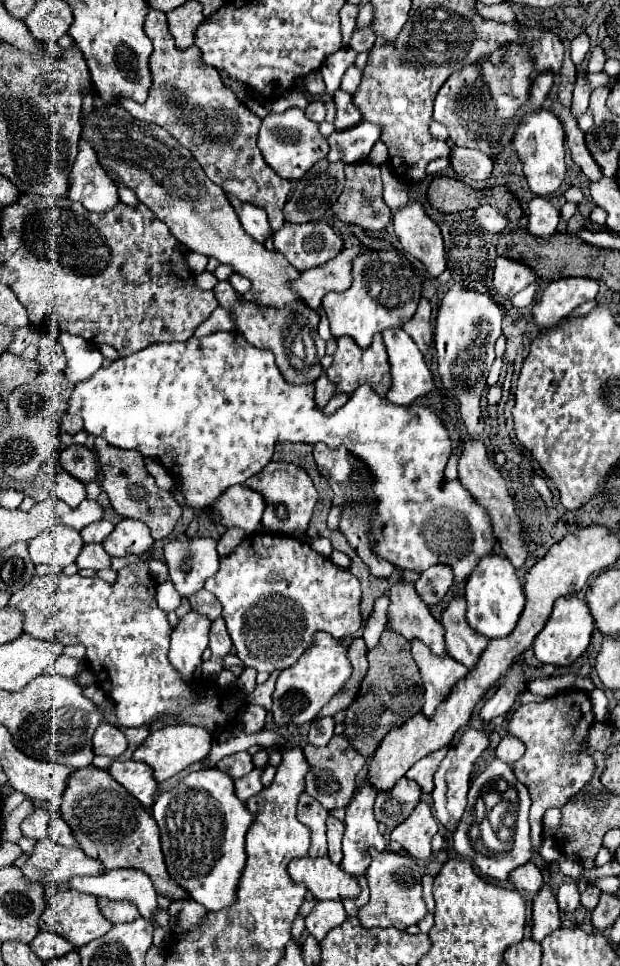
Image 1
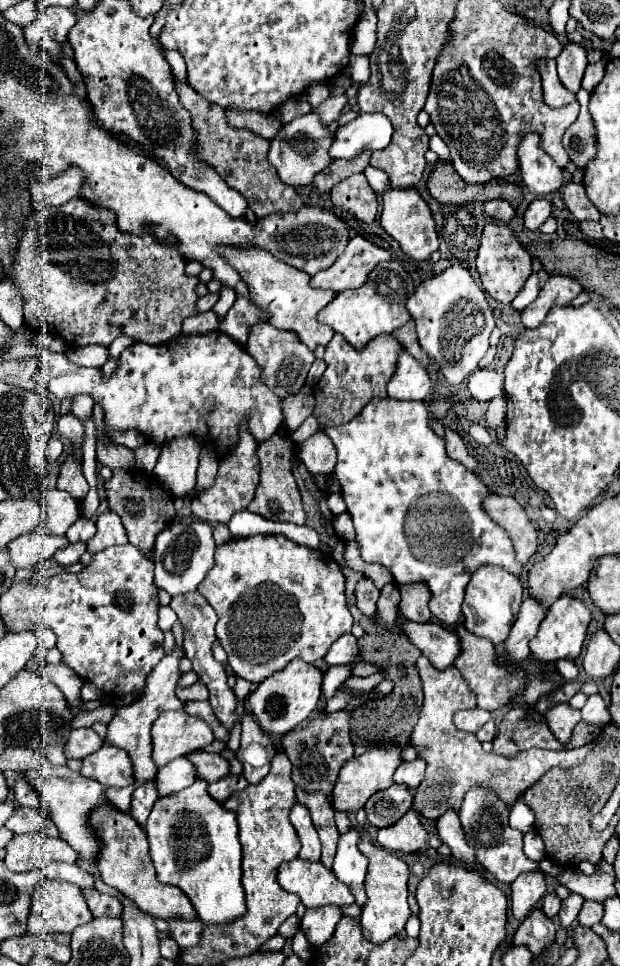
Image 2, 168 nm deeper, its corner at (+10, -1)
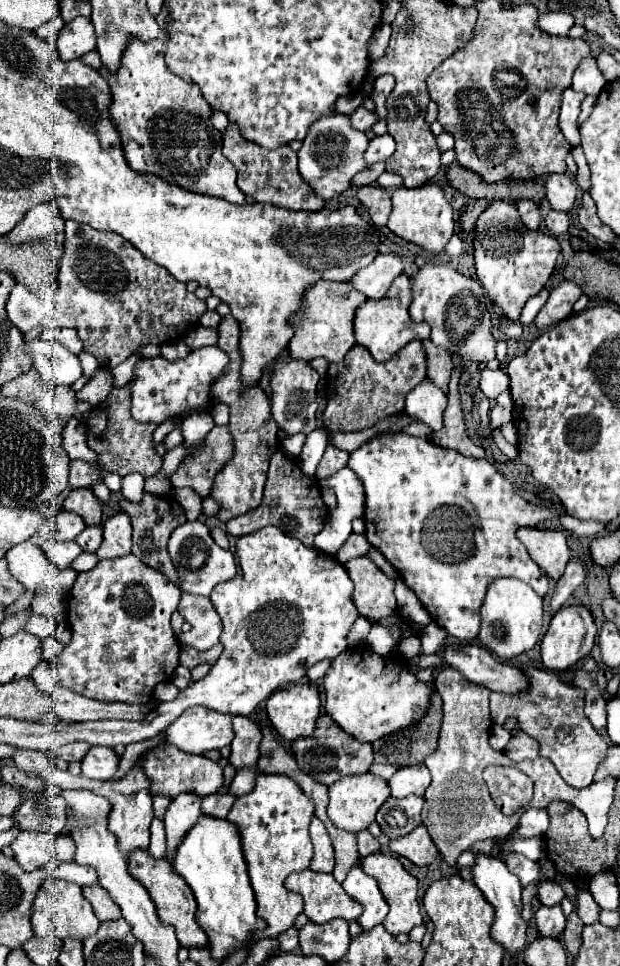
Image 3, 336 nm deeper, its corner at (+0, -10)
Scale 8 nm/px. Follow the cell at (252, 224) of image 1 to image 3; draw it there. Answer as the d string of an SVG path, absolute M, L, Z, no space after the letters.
M166 33L154 41L130 39L116 71L110 71L104 65L98 69L98 73L110 85L112 101L108 107L108 115L116 125L126 159L138 173L154 173L154 175L166 179L168 183L180 185L188 191L202 193L202 195L206 193L212 197L226 199L234 205L244 205L246 197L236 187L234 165L222 155L222 137L220 137L220 131L210 121L208 103L204 101L198 87L194 87L194 83L188 83L186 79L182 79L180 75L176 75L168 69L164 55L166 55Z

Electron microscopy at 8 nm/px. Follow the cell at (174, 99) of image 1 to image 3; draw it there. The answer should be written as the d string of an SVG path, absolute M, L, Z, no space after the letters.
M230 123L222 133L222 151L224 157L238 171L238 189L242 189L244 195L252 197L256 203L270 203L274 207L284 207L294 211L318 211L324 207L324 201L312 195L310 187L298 175L296 151L292 151L288 145L278 147L274 151L264 149L258 143L244 139L238 125Z

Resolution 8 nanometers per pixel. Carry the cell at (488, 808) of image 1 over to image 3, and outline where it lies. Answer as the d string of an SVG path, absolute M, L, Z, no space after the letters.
M510 853L504 859L506 859L504 865L508 867L510 873L514 873L520 879L522 887L528 887L530 883L536 883L536 881L542 879L542 869L536 861L530 861L530 859L526 859L524 855L518 855L518 853L516 855Z

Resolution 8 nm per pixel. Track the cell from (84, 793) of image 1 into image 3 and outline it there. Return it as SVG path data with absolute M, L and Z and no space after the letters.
M136 849L130 853L128 857L128 873L146 887L146 891L150 893L150 899L156 905L158 917L162 919L162 923L166 925L174 925L176 929L176 937L180 941L182 947L202 947L208 943L206 933L200 929L200 925L194 919L196 913L196 899L192 895L192 891L186 887L186 883L182 883L182 879L178 879L178 875L174 875L174 869L170 867L168 859L156 859L150 855L148 849Z

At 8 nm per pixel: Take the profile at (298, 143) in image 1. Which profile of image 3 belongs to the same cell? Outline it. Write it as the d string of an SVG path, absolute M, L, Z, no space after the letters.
M330 115L308 129L308 135L298 151L298 171L302 179L312 187L316 197L328 201L350 187L350 179L368 167L362 159L366 143L366 135L350 127L350 119L346 115Z

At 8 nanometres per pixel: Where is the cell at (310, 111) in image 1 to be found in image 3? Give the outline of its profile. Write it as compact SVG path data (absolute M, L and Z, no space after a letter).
M360 105L360 107L350 115L350 121L352 121L352 127L354 127L354 129L366 131L366 129L370 129L370 127L378 121L378 117L376 117L372 111L368 111L364 105Z

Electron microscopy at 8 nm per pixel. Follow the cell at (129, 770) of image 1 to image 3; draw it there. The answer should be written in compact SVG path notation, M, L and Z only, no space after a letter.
M94 747L86 759L82 759L82 775L98 781L112 781L120 765L120 755L112 747Z

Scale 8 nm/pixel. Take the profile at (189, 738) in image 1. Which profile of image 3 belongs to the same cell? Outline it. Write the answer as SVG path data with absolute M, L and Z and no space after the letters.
M208 707L186 709L166 729L166 741L190 755L202 755L210 749L222 749L232 743L232 737L232 715Z

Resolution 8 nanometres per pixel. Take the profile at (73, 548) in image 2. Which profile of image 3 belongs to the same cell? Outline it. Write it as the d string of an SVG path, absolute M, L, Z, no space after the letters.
M38 541L38 543L46 549L46 553L48 553L50 561L54 563L56 569L66 569L66 567L70 567L72 561L82 553L82 547L78 547L74 541L70 541L70 543Z

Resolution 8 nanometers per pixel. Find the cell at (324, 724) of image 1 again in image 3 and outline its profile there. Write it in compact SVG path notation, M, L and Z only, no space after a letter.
M356 647L352 655L342 653L334 659L332 669L324 677L324 689L326 713L346 733L372 743L418 721L428 707L432 683L418 683L400 657L378 657L368 647Z

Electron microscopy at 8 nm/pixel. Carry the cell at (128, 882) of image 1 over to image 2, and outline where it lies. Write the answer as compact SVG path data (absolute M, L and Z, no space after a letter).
M50 862L42 874L46 878L58 878L58 880L66 880L72 882L80 888L94 888L94 876L86 870L82 870L78 864L64 864L64 862Z

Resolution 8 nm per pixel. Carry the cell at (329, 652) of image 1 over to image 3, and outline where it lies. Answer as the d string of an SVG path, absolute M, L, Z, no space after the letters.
M294 683L294 687L282 687L282 691L276 691L266 701L266 713L272 729L286 741L294 741L298 737L312 735L316 719L320 715L320 691L312 683Z

